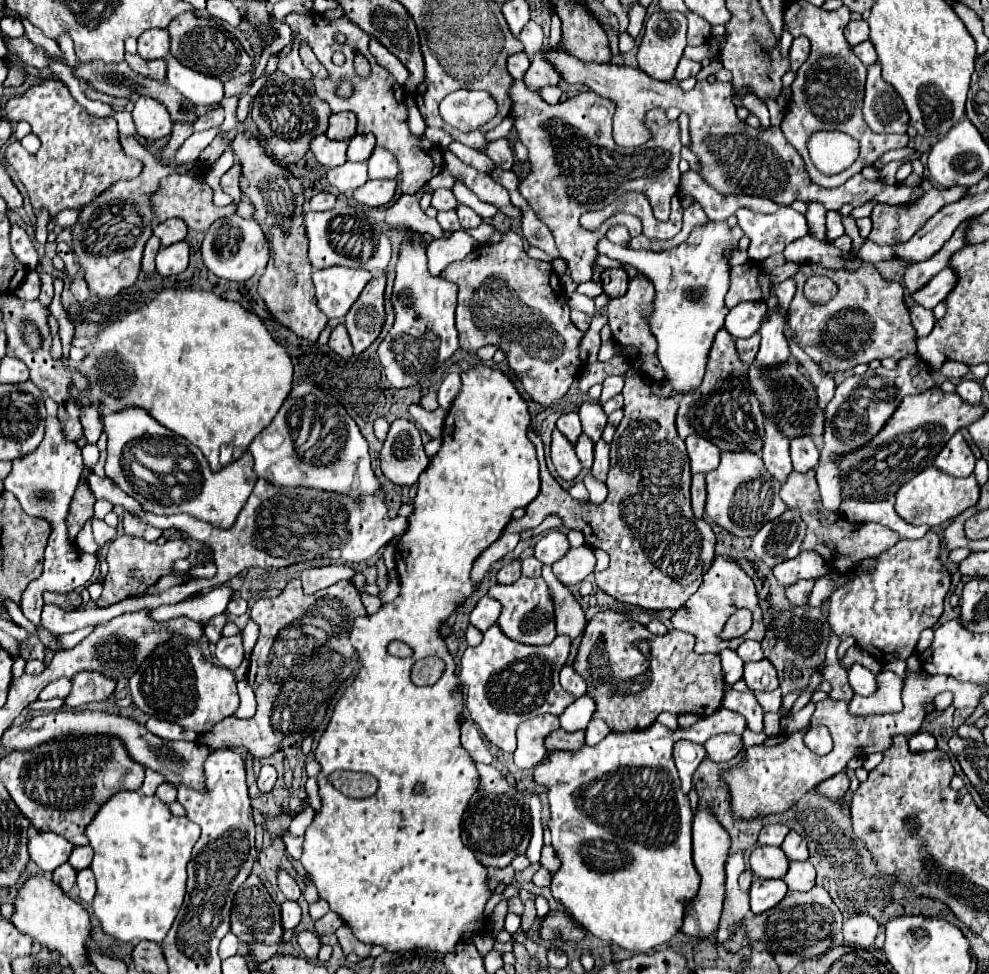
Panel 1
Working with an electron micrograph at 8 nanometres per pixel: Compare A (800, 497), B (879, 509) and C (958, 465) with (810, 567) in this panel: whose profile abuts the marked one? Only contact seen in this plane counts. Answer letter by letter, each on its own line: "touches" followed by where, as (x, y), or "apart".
A: touches (809, 550)
B: apart
C: apart

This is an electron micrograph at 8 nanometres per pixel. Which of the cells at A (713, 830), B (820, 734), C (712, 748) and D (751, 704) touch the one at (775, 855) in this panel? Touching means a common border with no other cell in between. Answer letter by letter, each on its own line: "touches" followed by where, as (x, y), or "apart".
A: apart
B: apart
C: apart
D: apart

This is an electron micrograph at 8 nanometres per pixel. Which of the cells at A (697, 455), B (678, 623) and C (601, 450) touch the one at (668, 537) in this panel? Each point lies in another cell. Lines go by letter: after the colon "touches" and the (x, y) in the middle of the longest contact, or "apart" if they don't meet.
A: touches (688, 457)
B: touches (698, 587)
C: touches (608, 463)

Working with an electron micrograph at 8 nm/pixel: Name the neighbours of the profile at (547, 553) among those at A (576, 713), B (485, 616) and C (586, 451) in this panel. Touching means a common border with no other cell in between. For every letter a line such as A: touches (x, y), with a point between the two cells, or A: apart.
A: apart
B: apart
C: apart

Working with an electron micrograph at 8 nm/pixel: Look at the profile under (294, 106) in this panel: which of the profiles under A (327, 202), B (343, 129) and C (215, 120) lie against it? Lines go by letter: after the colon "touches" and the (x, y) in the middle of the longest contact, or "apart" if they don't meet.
A: apart
B: touches (328, 123)
C: apart

